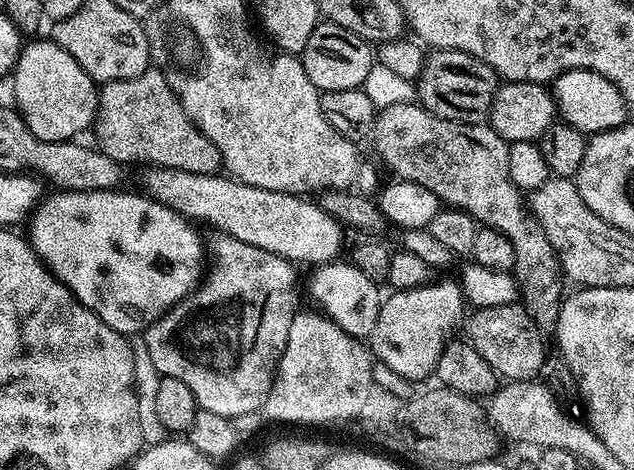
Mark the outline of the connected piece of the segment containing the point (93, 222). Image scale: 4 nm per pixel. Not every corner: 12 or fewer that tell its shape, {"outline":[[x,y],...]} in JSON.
{"outline":[[58,191],[44,266],[106,327],[200,284],[193,222],[147,195]]}

